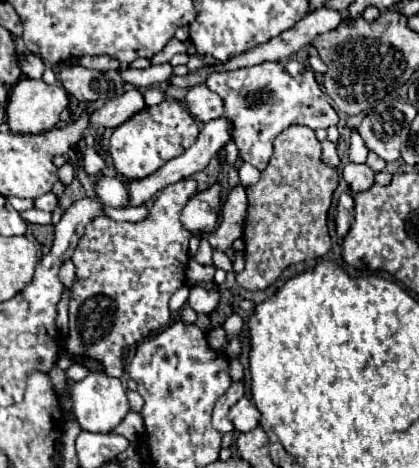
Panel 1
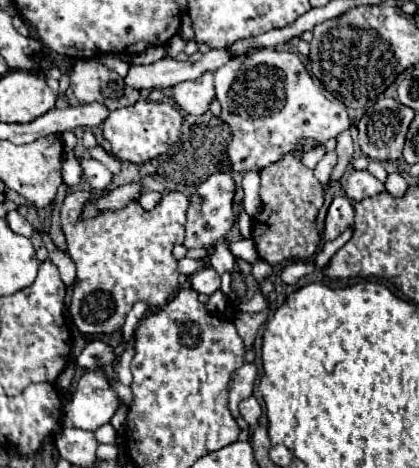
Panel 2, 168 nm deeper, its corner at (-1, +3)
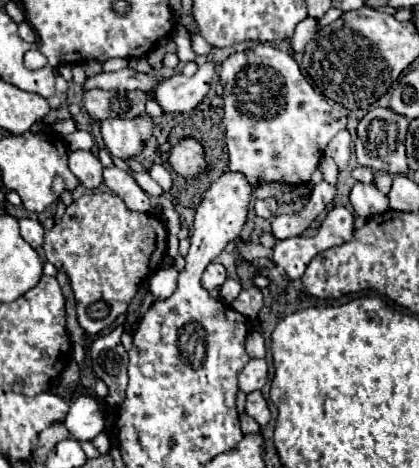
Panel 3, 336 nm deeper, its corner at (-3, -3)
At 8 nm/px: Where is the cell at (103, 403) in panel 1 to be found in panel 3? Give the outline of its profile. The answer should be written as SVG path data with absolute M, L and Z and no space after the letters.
M80 396L70 404L70 412L64 420L70 434L80 440L94 440L106 426L102 406L94 396Z

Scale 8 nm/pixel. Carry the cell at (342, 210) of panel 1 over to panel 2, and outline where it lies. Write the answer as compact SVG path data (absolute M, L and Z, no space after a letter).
M336 196L328 208L324 240L334 240L354 224L354 206L348 196Z

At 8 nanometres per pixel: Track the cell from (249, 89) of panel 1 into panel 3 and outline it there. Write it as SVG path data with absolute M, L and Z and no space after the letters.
M256 44L250 50L230 54L220 70L220 82L224 84L224 124L230 154L230 170L246 174L252 186L280 182L280 184L306 184L312 172L318 168L320 158L328 142L338 130L346 128L348 110L334 100L318 94L310 82L302 76L296 60L272 48L270 44Z

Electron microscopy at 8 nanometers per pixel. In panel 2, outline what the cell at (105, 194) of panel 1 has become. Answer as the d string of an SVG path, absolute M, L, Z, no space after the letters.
M92 158L80 160L80 164L82 164L82 170L84 170L84 176L86 176L88 184L90 184L96 192L104 192L104 190L110 188L110 184L112 184L112 174L110 174L110 170L108 170L104 164L100 164L100 162L92 160Z

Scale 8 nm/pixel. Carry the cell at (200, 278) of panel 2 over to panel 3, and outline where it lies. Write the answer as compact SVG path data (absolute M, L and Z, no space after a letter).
M212 262L212 264L208 264L208 268L206 268L204 276L202 276L202 286L206 290L214 290L216 286L224 284L224 280L226 280L226 268L222 264L218 264L218 262Z

